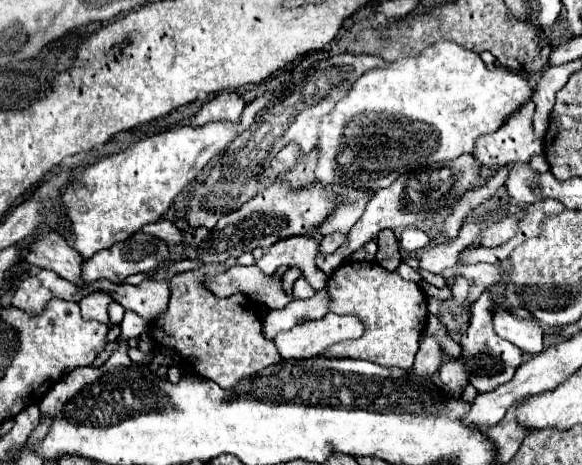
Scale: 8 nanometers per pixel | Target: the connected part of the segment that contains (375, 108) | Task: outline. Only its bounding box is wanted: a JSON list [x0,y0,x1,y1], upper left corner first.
[315,41,533,191]

